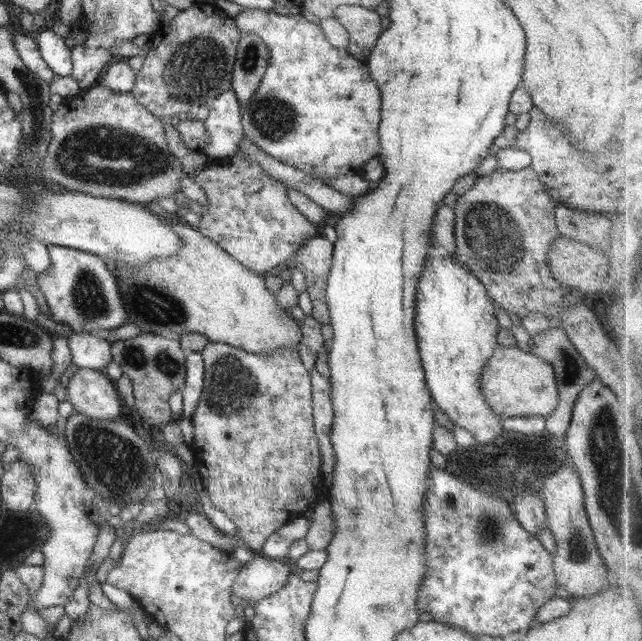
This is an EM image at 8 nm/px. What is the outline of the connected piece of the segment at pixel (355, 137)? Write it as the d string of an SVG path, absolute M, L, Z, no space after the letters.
M244 8L234 20L243 34L255 34L269 50L268 69L266 69L266 73L264 73L264 77L262 77L262 81L256 89L255 95L241 110L243 134L264 152L270 153L270 156L281 160L284 164L299 168L313 177L322 178L322 182L325 182L327 178L343 174L359 175L364 163L368 162L371 158L377 157L381 149L378 130L381 121L381 92L377 82L370 77L366 59L356 59L348 53L347 47L342 49L334 48L328 42L320 25L308 21L302 14L290 16L257 8Z

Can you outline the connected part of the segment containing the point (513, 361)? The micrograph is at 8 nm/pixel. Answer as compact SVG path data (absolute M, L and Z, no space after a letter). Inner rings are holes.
M497 344L493 355L483 368L480 382L490 410L500 418L518 416L546 418L554 412L559 403L558 387L552 365L530 351L525 352L517 347L504 347Z

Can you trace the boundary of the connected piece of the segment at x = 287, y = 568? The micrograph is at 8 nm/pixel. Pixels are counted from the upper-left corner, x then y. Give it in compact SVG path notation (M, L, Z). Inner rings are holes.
M257 552L234 579L231 594L241 598L243 603L245 600L256 603L278 592L294 571L292 563L270 559Z

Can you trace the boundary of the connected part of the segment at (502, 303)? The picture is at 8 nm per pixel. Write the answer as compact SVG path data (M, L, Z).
M528 166L517 171L501 168L490 175L478 176L476 184L460 195L456 201L456 205L453 206L453 209L455 210L454 242L456 242L454 257L458 263L462 263L462 265L466 266L468 270L472 271L472 275L474 275L474 277L486 287L490 299L492 299L494 304L498 306L499 310L503 309L508 314L516 314L520 319L531 313L539 313L543 314L546 318L555 319L557 314L562 313L566 307L572 307L572 305L584 303L583 300L585 299L586 294L580 293L578 290L574 290L574 288L568 288L568 286L564 286L562 282L558 282L556 278L552 278L552 272L550 272L550 268L546 266L550 245L554 239L560 236L555 221L555 208L557 205L558 203L552 201L552 197L548 195L548 189L540 180L538 173L532 167Z

